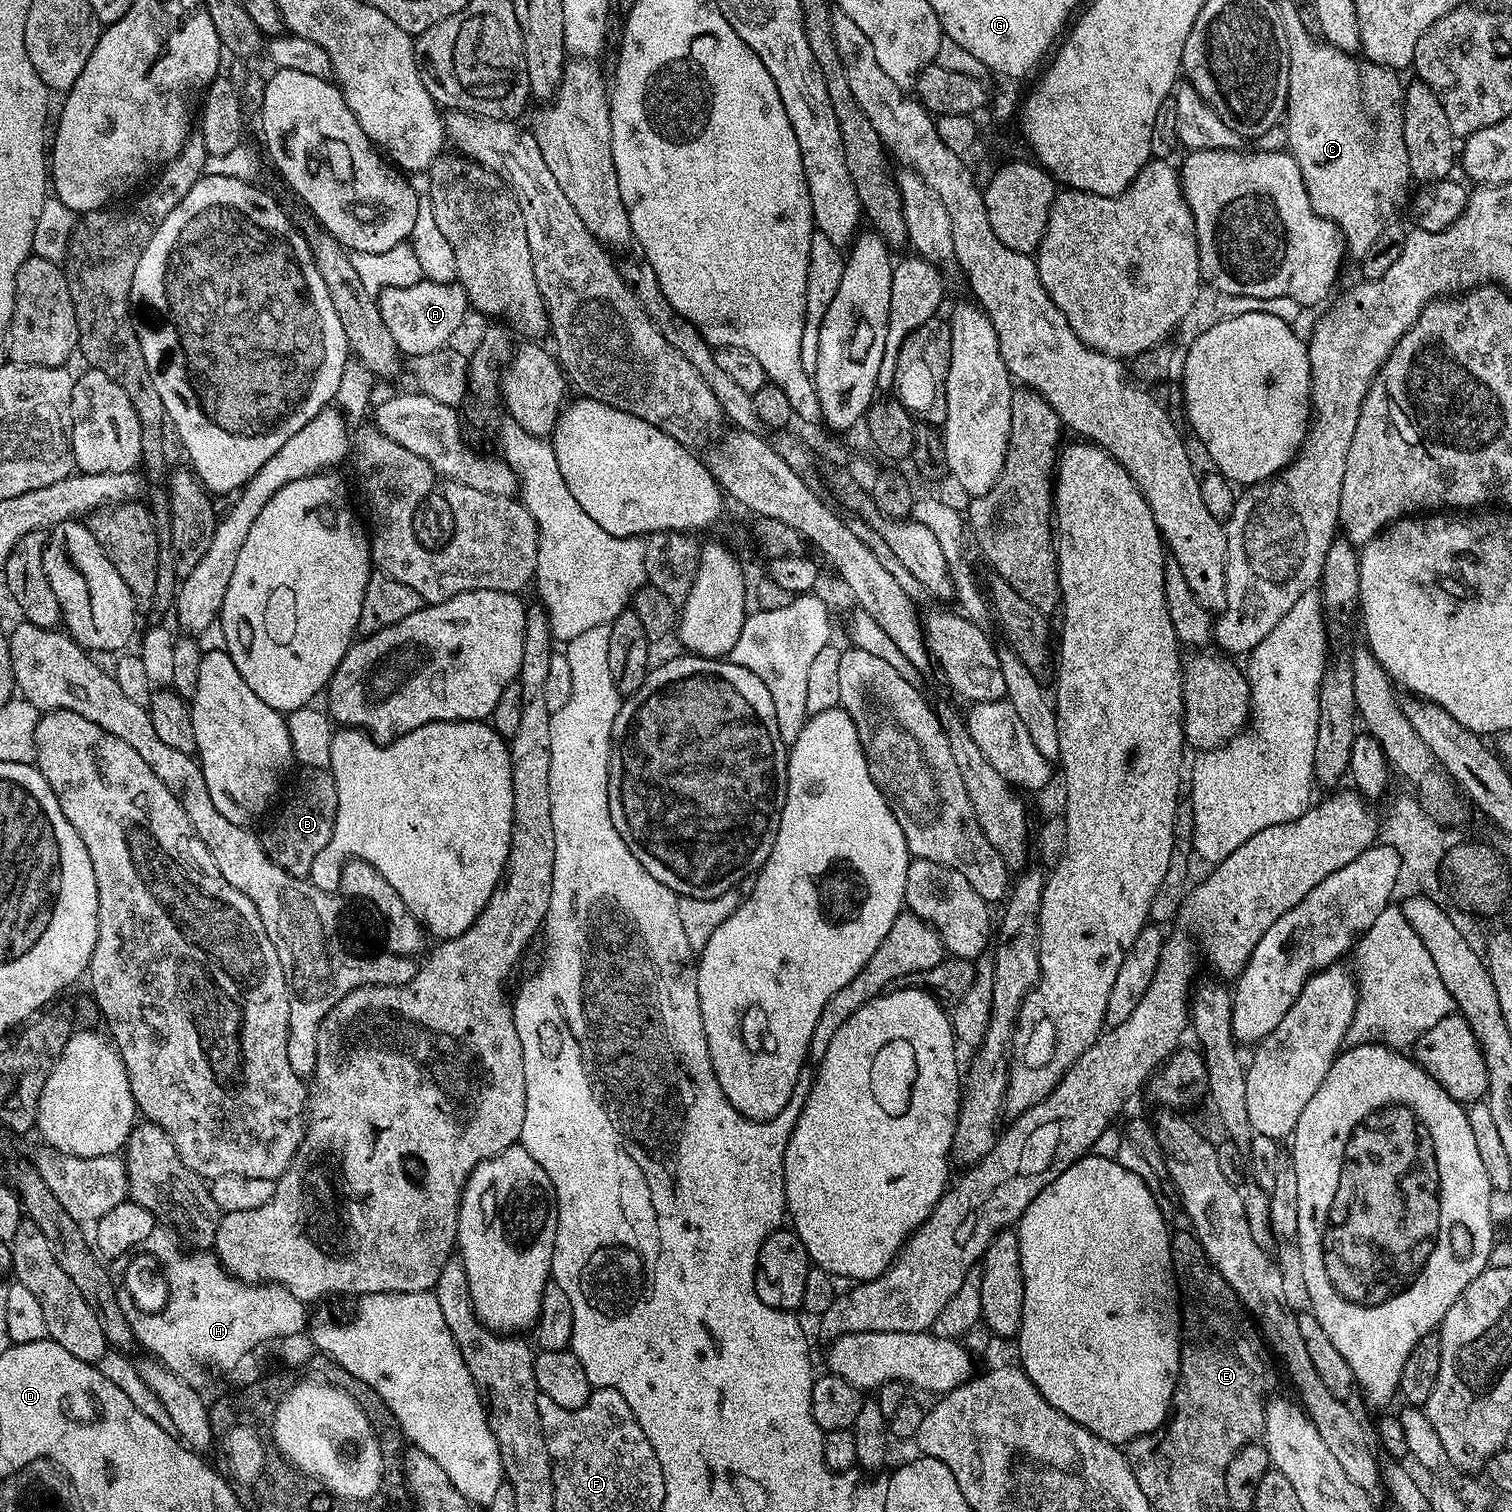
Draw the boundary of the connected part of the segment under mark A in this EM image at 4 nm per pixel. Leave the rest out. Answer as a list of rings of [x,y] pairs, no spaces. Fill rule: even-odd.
[[[421,278],[414,286],[386,288],[379,293],[378,303],[382,322],[405,357],[415,358],[441,351],[444,344],[464,324],[464,315],[470,312],[468,296],[460,283],[439,284]]]

